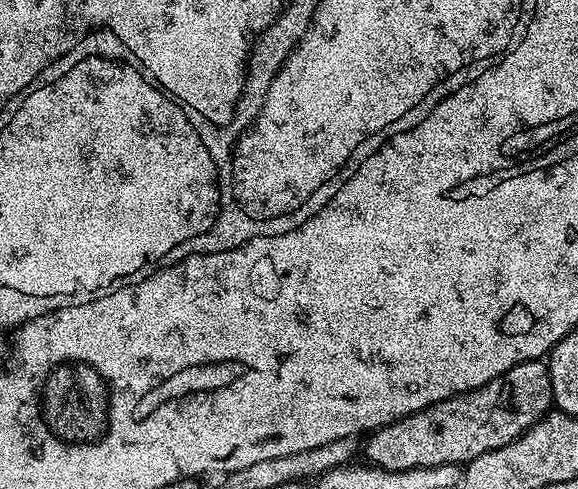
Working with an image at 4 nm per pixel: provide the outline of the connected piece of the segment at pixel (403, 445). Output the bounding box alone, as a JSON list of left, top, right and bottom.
[365,359,555,471]

